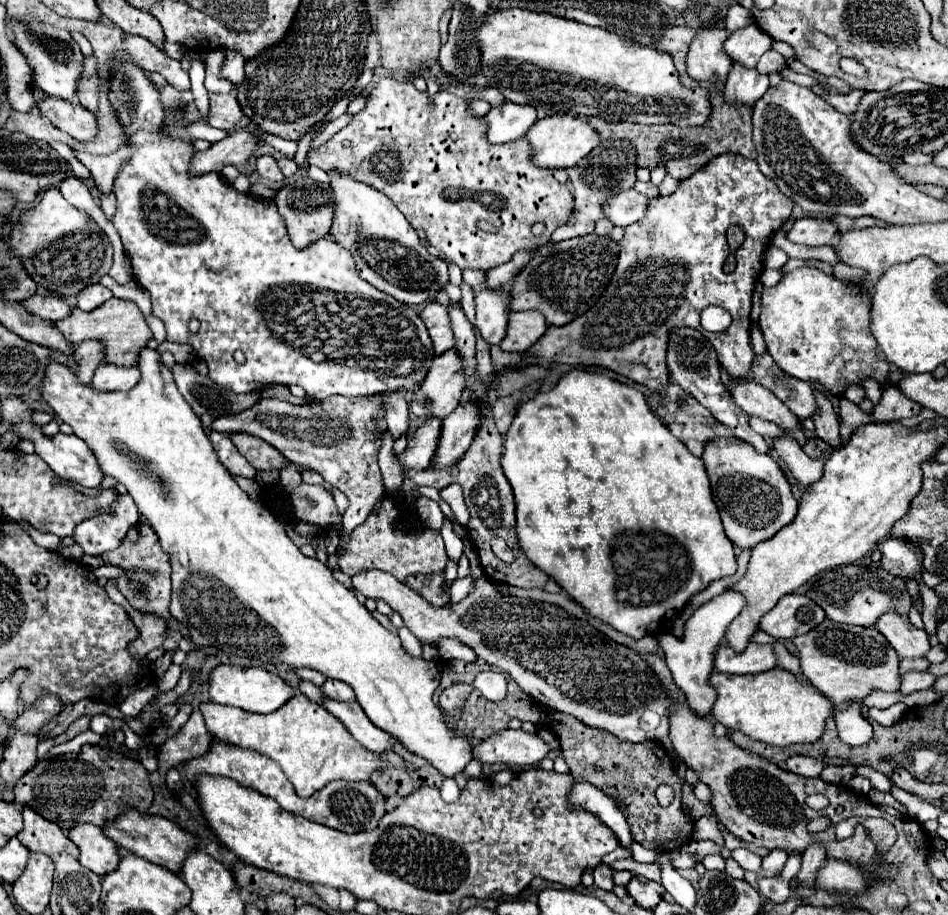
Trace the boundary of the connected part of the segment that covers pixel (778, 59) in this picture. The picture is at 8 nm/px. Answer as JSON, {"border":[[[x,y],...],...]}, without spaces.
{"border":[[[768,51],[762,55],[762,59],[758,61],[756,69],[760,69],[760,73],[770,73],[770,71],[778,71],[780,67],[784,67],[784,57],[776,51]]]}

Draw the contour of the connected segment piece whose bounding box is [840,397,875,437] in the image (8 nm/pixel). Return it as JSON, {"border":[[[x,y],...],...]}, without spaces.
{"border":[[[846,397],[840,399],[840,419],[842,419],[842,435],[844,437],[848,437],[850,429],[854,429],[854,427],[875,423],[858,405],[850,403]]]}

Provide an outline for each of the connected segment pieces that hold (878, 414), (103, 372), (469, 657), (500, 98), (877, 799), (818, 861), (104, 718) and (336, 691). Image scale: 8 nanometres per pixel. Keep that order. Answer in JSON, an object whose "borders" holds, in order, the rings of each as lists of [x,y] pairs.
{"borders":[[[[886,385],[882,389],[882,399],[874,407],[874,413],[870,413],[876,421],[896,421],[904,417],[914,417],[920,413],[920,405],[912,399],[908,399],[896,385]]],[[[100,365],[92,379],[92,387],[100,391],[128,391],[140,381],[140,369],[122,365]]],[[[442,637],[436,647],[438,647],[440,657],[446,659],[446,661],[452,661],[452,659],[462,659],[462,661],[468,661],[468,663],[476,661],[476,653],[472,649],[468,649],[468,645],[464,645],[458,639]]],[[[494,87],[484,89],[484,91],[478,91],[478,93],[476,93],[476,97],[486,99],[492,107],[496,107],[496,105],[500,105],[500,103],[504,103],[504,101],[506,101],[506,99],[504,99],[504,95],[502,95],[498,89],[494,89]]],[[[872,789],[872,791],[868,793],[868,799],[870,799],[872,803],[876,803],[876,805],[890,805],[890,807],[894,807],[896,811],[900,811],[902,815],[906,815],[906,807],[904,807],[902,803],[898,803],[890,793],[882,793],[882,791],[878,791],[878,789]]],[[[812,845],[802,853],[802,867],[800,871],[794,875],[794,881],[804,881],[804,885],[812,885],[812,877],[816,877],[816,869],[820,869],[820,865],[824,865],[826,861],[826,853],[822,845]]],[[[94,715],[90,721],[90,731],[104,735],[104,733],[112,733],[112,719],[108,715]]],[[[328,679],[322,687],[322,693],[336,701],[354,701],[356,699],[352,693],[352,687],[346,685],[344,681],[336,681],[336,679]]]]}

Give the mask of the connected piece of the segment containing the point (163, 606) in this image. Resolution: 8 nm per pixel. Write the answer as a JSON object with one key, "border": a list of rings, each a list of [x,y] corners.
{"border":[[[138,523],[128,531],[124,541],[118,549],[104,553],[102,557],[108,559],[110,565],[118,565],[128,569],[126,575],[118,577],[118,589],[122,595],[130,601],[134,609],[140,609],[142,613],[154,613],[160,617],[166,617],[168,623],[176,623],[170,615],[170,563],[168,555],[160,549],[160,543],[156,541],[156,533],[152,533],[152,527],[148,523]]]}

